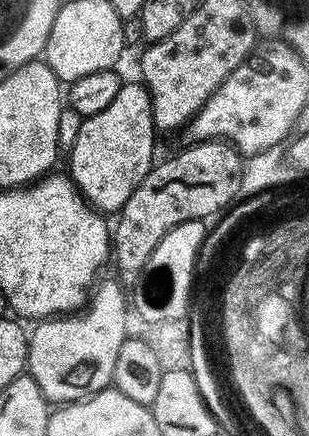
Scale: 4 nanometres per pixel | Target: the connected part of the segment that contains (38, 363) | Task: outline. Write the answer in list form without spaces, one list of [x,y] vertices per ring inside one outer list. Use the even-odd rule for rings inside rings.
[[[117,281],[104,282],[91,293],[88,305],[81,312],[47,318],[39,321],[35,330],[29,331],[26,370],[36,380],[36,384],[40,384],[40,392],[44,392],[46,401],[51,404],[81,402],[107,389],[114,381],[112,368],[116,368],[120,344],[124,344],[127,338],[124,316],[128,307],[128,294]]]

